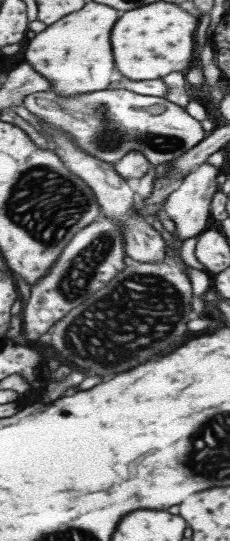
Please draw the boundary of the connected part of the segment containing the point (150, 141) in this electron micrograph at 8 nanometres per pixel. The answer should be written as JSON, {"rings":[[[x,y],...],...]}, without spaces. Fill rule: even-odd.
{"rings":[[[49,89],[48,91],[27,94],[22,98],[22,105],[31,114],[34,114],[38,121],[61,128],[63,133],[67,133],[71,137],[71,141],[75,143],[79,151],[105,163],[117,162],[129,152],[141,153],[150,164],[149,170],[139,178],[138,188],[135,192],[142,200],[151,194],[152,181],[155,178],[158,164],[176,160],[205,138],[200,122],[187,115],[180,106],[169,102],[165,97],[143,96],[125,89],[103,89],[68,97],[62,97]]]}

